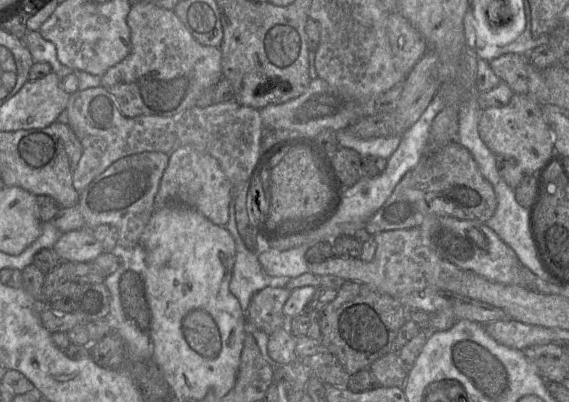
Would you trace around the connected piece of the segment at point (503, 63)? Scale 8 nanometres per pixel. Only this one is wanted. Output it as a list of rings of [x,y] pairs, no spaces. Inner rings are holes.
[[[506,53],[488,61],[500,81],[505,82],[514,93],[528,94],[529,65],[527,55]]]

